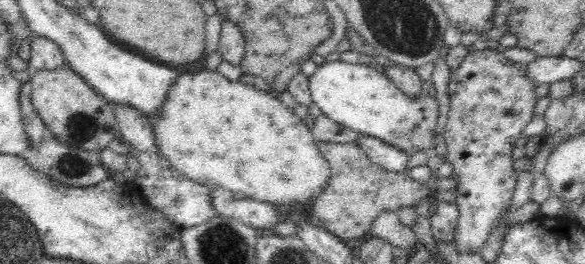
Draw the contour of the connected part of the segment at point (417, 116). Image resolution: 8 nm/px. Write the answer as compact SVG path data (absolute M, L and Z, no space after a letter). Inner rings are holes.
M342 60L324 62L317 67L317 71L309 77L308 88L312 102L321 109L322 114L328 116L333 122L344 127L359 131L361 134L380 139L384 143L394 145L398 150L404 151L408 157L417 151L422 151L429 156L435 152L438 137L438 100L432 94L420 92L415 98L406 96L400 88L386 74L366 64L352 64Z

